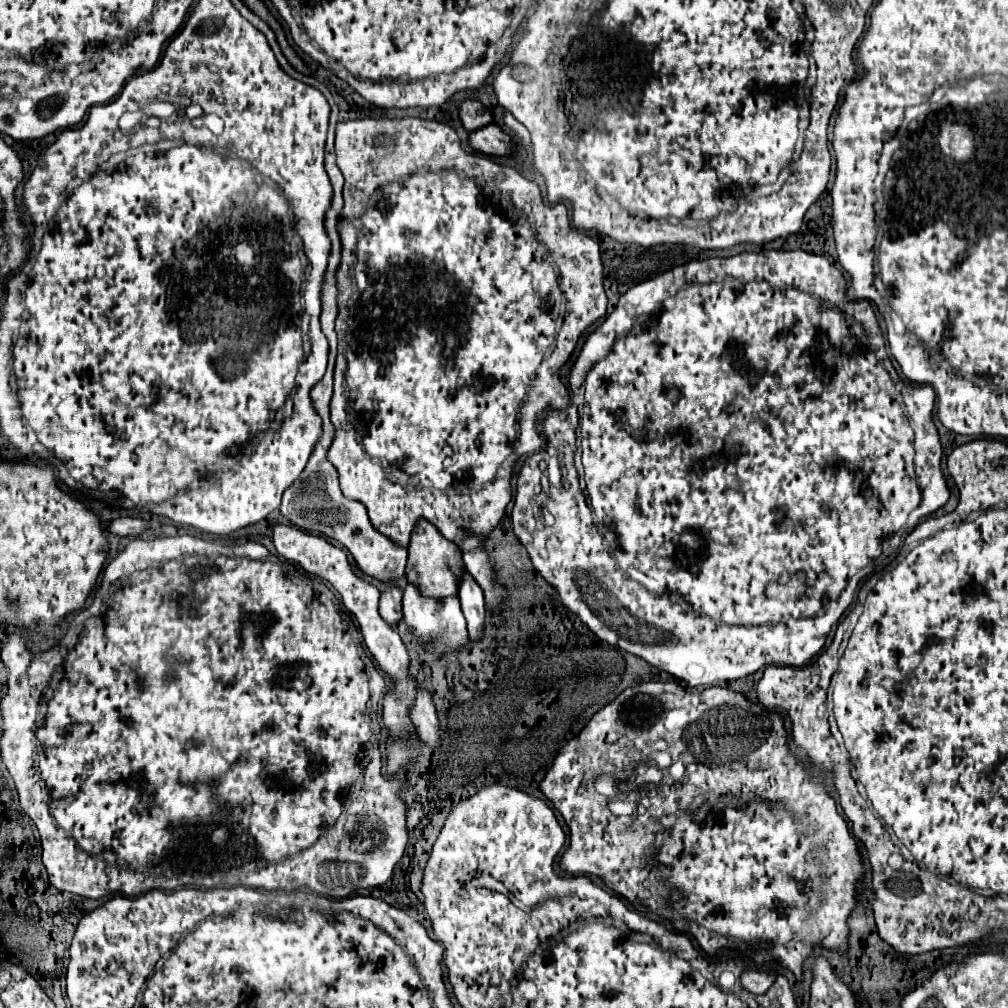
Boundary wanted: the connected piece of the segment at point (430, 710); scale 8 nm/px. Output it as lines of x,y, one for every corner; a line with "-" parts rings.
418,688
416,702
412,708
412,720
418,726
420,740
430,748
438,748
440,746
440,724
438,724
432,698
424,688

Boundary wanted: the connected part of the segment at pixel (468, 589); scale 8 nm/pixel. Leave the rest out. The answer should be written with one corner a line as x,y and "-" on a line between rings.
464,574
460,582
460,606
464,612
464,618
468,622
468,636
472,642
478,642
484,636
484,620
486,620
486,608
484,608
484,596
480,586
474,582
470,574

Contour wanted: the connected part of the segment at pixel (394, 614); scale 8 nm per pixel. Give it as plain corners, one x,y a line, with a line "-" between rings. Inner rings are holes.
392,586
380,598
380,616
388,624
398,624
402,620
402,590

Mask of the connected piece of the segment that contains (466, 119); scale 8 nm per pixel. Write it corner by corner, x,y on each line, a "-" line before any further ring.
476,100
462,102
462,106
460,106
460,118
462,118
464,128
470,130
470,132
480,130
480,128
484,128
484,126
494,122
492,112
486,106
482,106
480,102
476,102

